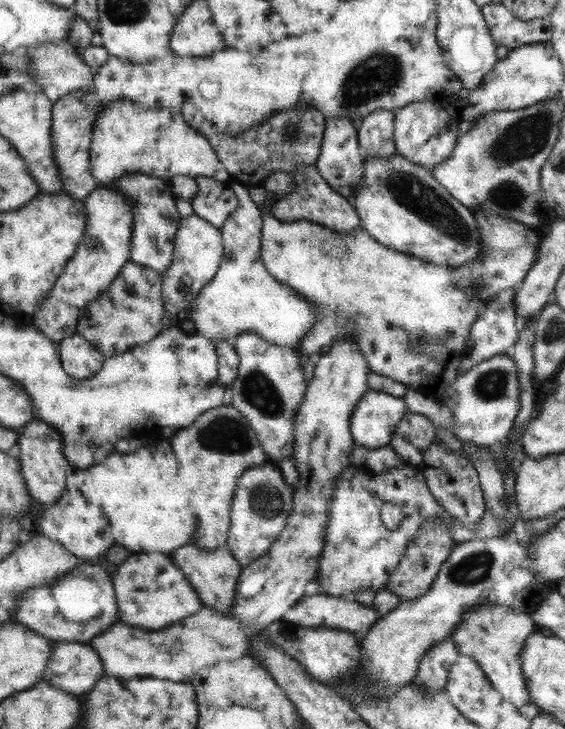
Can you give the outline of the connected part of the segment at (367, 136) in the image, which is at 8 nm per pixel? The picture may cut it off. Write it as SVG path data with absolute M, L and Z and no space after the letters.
M377 110L357 123L357 139L365 156L384 159L397 152L393 139L394 115L390 110Z

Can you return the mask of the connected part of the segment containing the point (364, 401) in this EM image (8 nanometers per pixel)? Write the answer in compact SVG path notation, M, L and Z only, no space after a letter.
M369 390L362 395L351 415L351 435L355 444L367 449L377 449L388 445L407 410L407 404L403 399Z

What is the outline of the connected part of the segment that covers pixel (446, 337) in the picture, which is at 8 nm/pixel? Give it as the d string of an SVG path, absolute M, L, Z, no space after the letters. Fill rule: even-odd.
M269 192L264 208L260 211L261 259L274 279L305 296L317 306L319 312L315 327L304 336L298 351L311 356L338 340L352 340L362 351L371 372L393 378L407 389L418 390L437 399L442 397L449 384L459 375L464 346L468 344L468 332L479 317L480 307L492 300L500 290L517 288L522 283L536 262L541 242L537 230L476 208L472 216L482 239L479 258L474 263L460 267L440 266L381 246L361 227L344 235L306 219L288 221L274 218L272 206L276 204L277 198L278 195ZM416 341L424 347L423 351L412 350Z

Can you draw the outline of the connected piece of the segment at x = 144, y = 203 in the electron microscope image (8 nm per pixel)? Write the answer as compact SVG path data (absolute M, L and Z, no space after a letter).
M136 172L125 174L107 186L125 194L134 206L130 261L154 270L160 276L164 275L172 263L174 240L181 222L181 216L176 207L176 198L172 194L170 183L156 176Z

